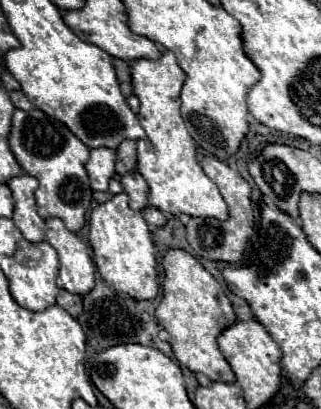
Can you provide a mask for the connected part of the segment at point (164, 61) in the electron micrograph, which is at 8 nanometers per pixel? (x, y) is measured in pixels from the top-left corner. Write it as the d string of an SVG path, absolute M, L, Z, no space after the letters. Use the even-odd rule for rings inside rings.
M164 51L158 61L132 61L130 69L134 95L140 99L138 119L148 135L148 141L138 141L138 173L148 181L150 187L148 203L170 215L214 217L220 221L228 219L226 201L222 199L216 183L212 183L202 171L196 159L196 143L180 115L180 89L186 73L180 69L176 55Z

